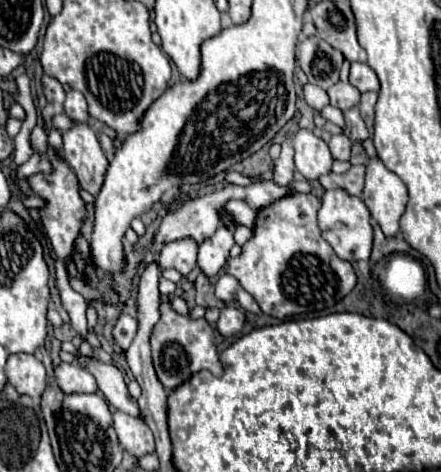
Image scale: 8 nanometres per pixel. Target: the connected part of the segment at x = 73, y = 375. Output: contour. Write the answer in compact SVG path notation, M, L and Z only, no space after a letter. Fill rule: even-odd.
M60 363L54 367L56 381L64 393L96 393L96 379L92 373L76 363Z

